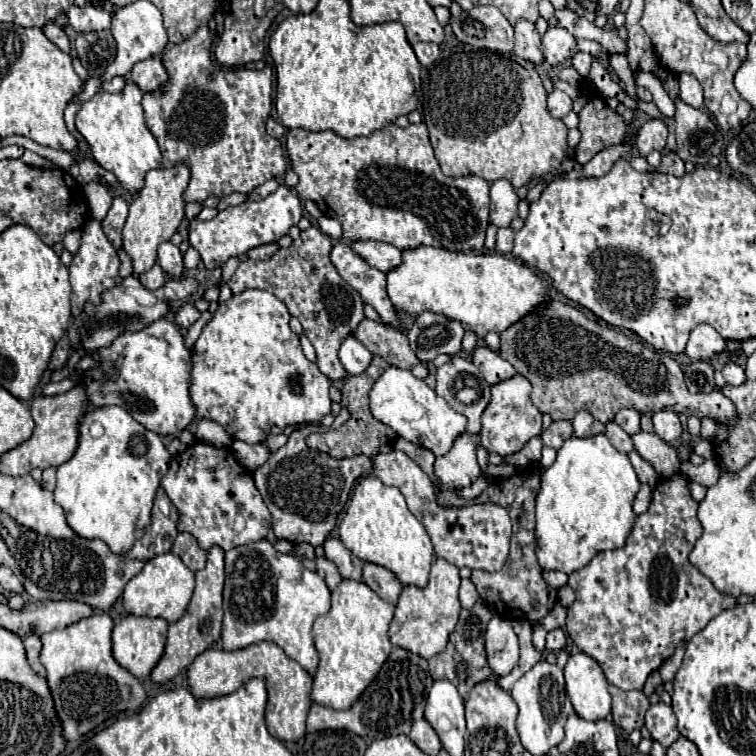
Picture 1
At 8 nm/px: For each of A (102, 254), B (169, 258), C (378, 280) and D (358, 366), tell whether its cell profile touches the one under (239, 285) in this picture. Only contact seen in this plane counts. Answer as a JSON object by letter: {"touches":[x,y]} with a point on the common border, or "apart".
{"A":"apart","B":"apart","C":{"touches":[341,276]},"D":{"touches":[339,357]}}

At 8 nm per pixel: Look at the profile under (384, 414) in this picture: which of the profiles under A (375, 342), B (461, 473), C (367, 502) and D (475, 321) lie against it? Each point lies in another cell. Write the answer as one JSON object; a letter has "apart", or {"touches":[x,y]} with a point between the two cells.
{"A":{"touches":[400,368]},"B":{"touches":[451,447]},"C":"apart","D":"apart"}

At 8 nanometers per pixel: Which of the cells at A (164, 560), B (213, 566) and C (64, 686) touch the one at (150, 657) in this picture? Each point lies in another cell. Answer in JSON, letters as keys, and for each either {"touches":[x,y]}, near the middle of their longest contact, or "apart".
{"A":{"touches":[148,616]},"B":{"touches":[163,651]},"C":{"touches":[117,661]}}

